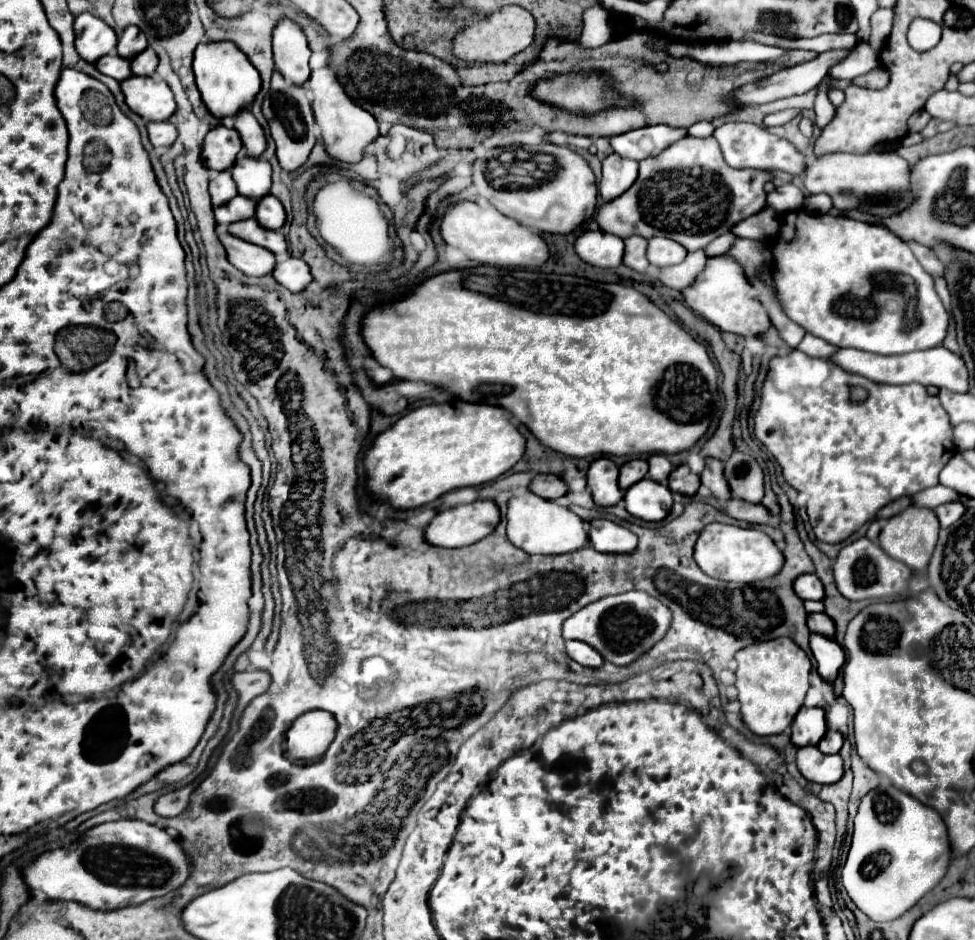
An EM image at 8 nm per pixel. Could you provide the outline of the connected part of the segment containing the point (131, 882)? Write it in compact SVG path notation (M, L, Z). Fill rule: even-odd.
M137 819L97 825L69 849L47 851L23 869L23 879L31 891L39 889L51 899L77 901L99 911L133 907L163 897L181 887L187 877L189 857L183 853L179 839Z

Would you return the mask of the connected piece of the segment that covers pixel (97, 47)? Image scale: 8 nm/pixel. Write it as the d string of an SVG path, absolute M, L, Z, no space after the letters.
M81 13L75 19L75 49L87 63L95 63L103 55L115 51L115 31L91 13Z

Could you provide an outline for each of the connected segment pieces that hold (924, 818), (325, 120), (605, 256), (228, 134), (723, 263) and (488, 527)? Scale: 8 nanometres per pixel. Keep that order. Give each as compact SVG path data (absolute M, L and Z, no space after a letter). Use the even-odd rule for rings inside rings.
M879 785L863 797L855 815L853 841L843 867L843 885L865 915L873 921L891 921L929 893L945 877L951 863L953 851L941 815L893 785ZM883 853L889 855L889 867L883 861Z
M323 67L311 73L309 79L309 97L315 113L315 121L321 129L321 139L325 145L325 151L331 159L341 163L359 163L363 159L363 151L367 145L371 145L377 137L377 121L373 115L359 105L355 105L347 93L343 91L341 83L337 81L337 75L331 67Z
M587 231L575 241L577 255L595 267L611 269L621 265L621 255L625 255L625 241L617 235L607 235L603 231Z
M223 125L211 129L203 143L203 163L213 171L225 171L233 167L237 153L241 151L241 137L235 129L227 129Z
M729 255L709 257L705 271L683 291L683 295L685 295L685 303L697 315L705 317L721 331L737 333L743 337L755 337L767 331L763 327L771 327L769 315L765 315L763 303L757 297L753 297L753 287L749 287L749 281L745 279L741 265L735 259L729 259Z
M473 501L437 513L425 529L425 539L437 547L465 547L493 533L499 509L493 501Z

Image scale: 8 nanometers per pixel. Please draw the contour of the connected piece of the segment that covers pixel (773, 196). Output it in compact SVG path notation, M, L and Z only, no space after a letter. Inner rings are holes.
M793 183L781 185L773 193L767 195L767 205L777 209L779 213L799 211L799 209L803 209L803 201L805 201L803 191L799 187L795 187Z

